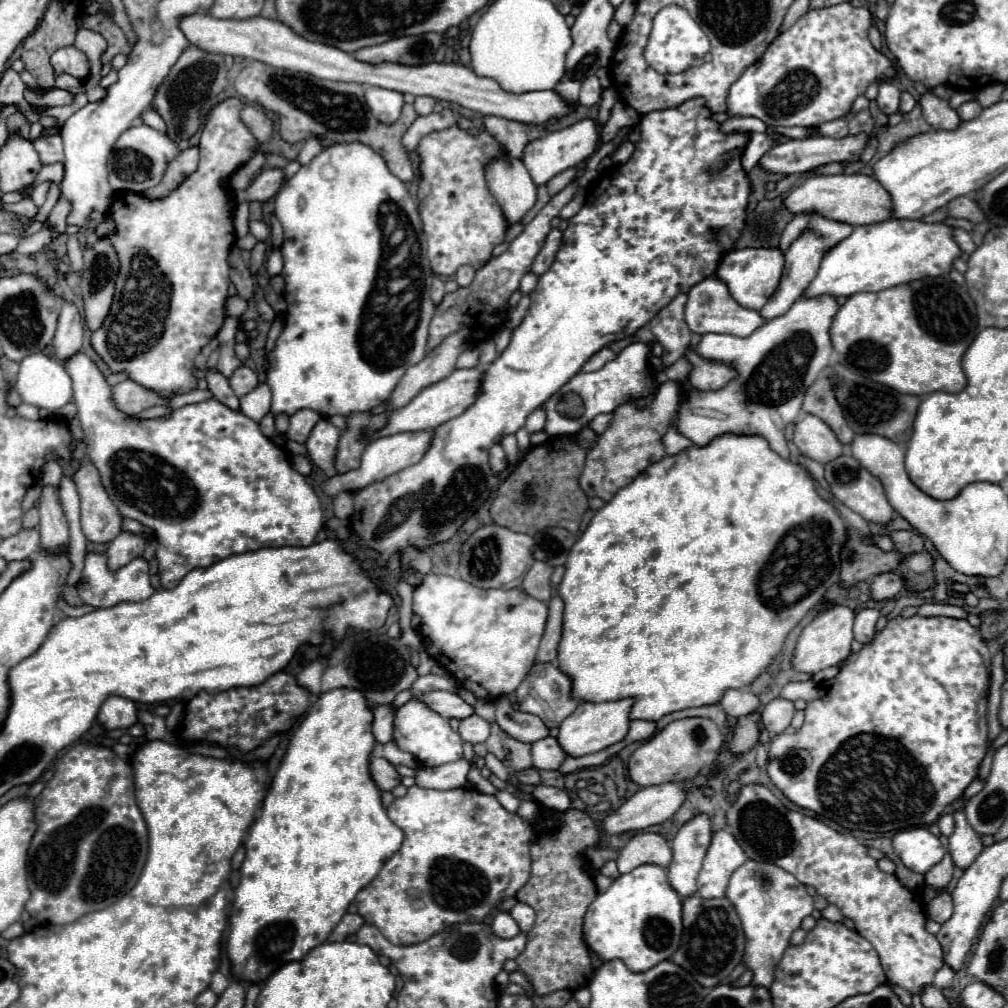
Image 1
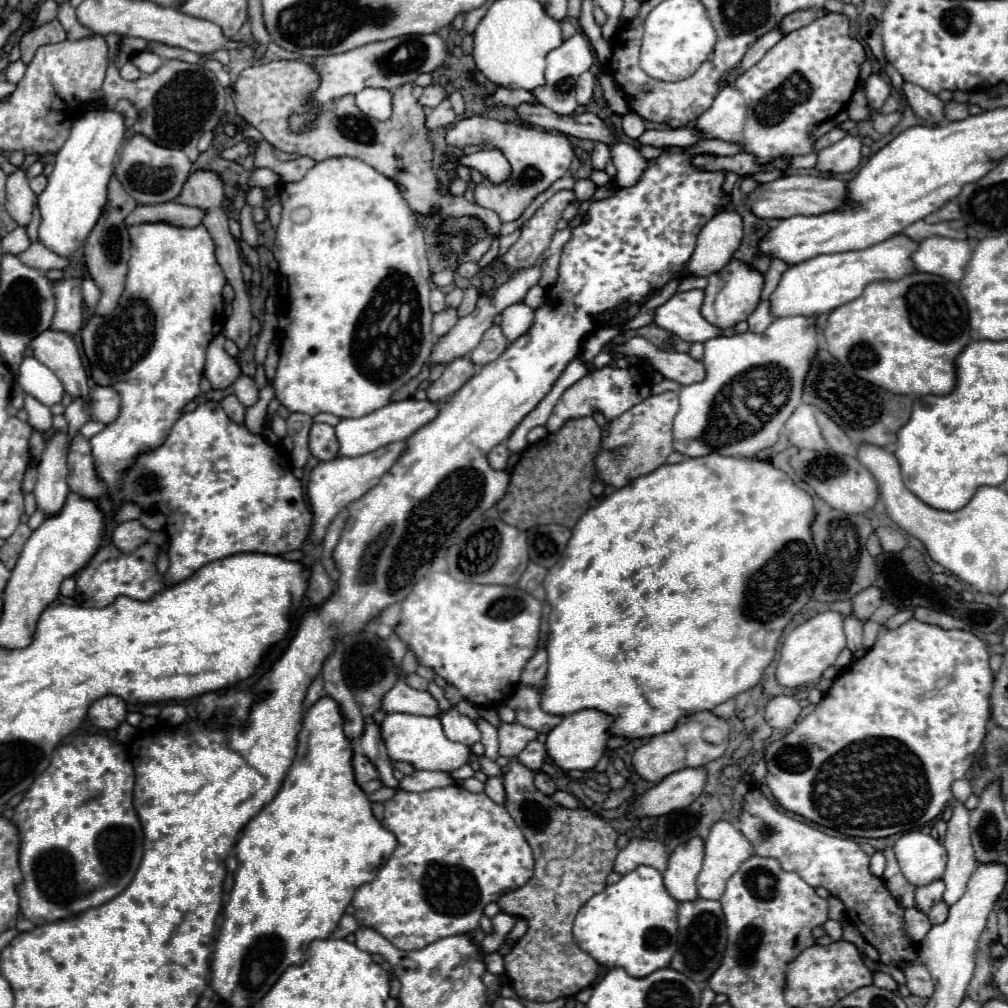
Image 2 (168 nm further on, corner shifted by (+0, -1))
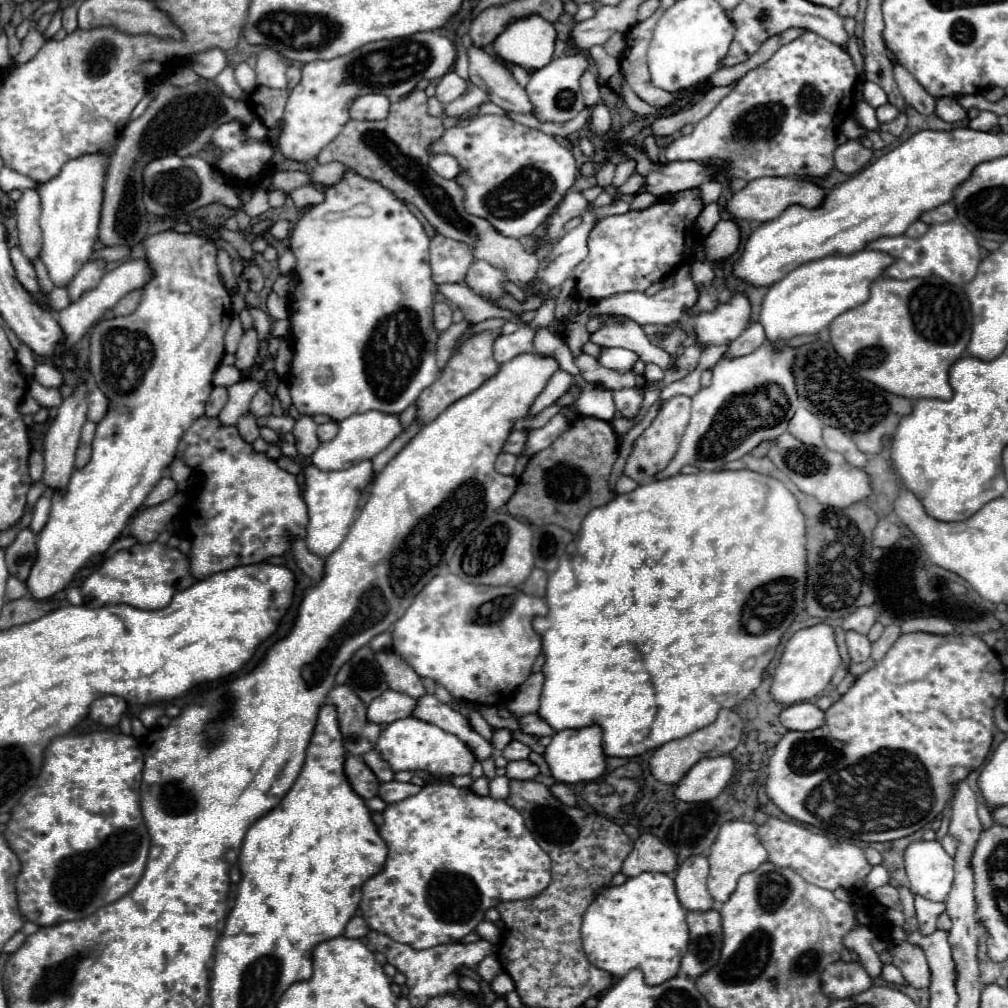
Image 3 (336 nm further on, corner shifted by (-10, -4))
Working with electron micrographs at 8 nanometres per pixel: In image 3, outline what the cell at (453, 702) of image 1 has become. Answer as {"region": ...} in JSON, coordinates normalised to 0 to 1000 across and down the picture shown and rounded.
{"region":[[[384,685],[364,700],[364,712],[372,718],[388,718],[396,712],[408,710],[412,698],[414,698],[412,692],[392,685]]]}

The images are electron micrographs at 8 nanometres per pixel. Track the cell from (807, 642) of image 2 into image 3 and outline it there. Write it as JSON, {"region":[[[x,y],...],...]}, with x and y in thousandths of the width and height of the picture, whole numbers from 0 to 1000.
{"region":[[[809,619],[805,623],[797,623],[793,627],[789,627],[777,643],[775,657],[767,671],[765,690],[779,700],[797,696],[797,694],[805,694],[807,690],[814,688],[822,681],[824,671],[832,659],[834,659],[834,651],[832,651],[832,643],[828,637],[826,621]]]}

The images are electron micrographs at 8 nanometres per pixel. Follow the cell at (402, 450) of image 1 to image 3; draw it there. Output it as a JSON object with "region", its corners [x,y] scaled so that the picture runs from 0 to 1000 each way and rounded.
{"region":[[[360,456],[344,466],[332,466],[332,468],[320,468],[313,462],[307,462],[303,466],[301,494],[307,504],[307,520],[305,520],[303,538],[311,550],[324,554],[328,548],[332,548],[336,544],[336,540],[340,538],[340,534],[346,528],[346,522],[352,514],[352,508],[354,508],[354,502],[358,496],[358,488],[362,486],[362,482],[366,478],[370,478],[370,474],[372,474],[372,468],[370,468],[368,456]]]}

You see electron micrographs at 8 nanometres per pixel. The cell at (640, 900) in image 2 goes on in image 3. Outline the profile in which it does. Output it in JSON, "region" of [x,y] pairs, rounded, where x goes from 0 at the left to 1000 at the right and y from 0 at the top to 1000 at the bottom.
{"region":[[[638,865],[630,871],[622,871],[616,879],[598,883],[582,901],[576,919],[578,942],[586,956],[612,970],[634,960],[640,974],[652,978],[674,964],[676,950],[684,937],[680,911],[682,903],[672,893],[668,871],[664,871],[664,867]]]}

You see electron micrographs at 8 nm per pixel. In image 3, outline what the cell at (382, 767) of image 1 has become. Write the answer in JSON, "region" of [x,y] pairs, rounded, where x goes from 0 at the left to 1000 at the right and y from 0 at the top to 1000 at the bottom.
{"region":[[[344,750],[344,754],[342,754],[342,768],[344,768],[350,784],[358,792],[366,794],[366,792],[374,790],[378,776],[370,768],[370,764],[360,756],[358,750]]]}

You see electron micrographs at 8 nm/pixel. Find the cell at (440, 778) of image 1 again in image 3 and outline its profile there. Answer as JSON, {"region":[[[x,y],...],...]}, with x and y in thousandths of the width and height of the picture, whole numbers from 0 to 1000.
{"region":[[[384,776],[384,778],[378,778],[376,782],[376,790],[384,796],[384,798],[390,798],[390,796],[396,796],[396,794],[402,794],[414,786],[418,786],[420,780],[412,780],[408,776],[400,778],[400,776]]]}

